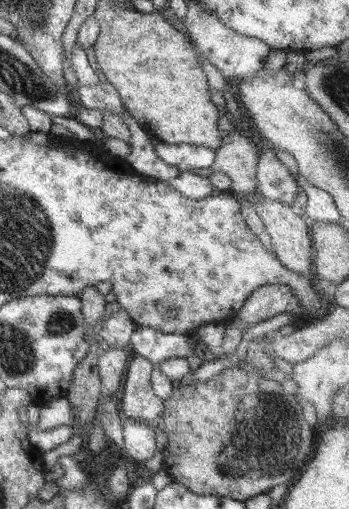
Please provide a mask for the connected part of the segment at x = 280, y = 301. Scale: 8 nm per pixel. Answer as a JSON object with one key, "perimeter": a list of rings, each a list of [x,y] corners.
{"perimeter":[[[274,284],[259,287],[249,295],[245,301],[239,318],[247,321],[246,325],[254,326],[255,324],[270,319],[275,315],[281,315],[287,311],[291,299],[295,298],[291,288],[287,285]]]}

